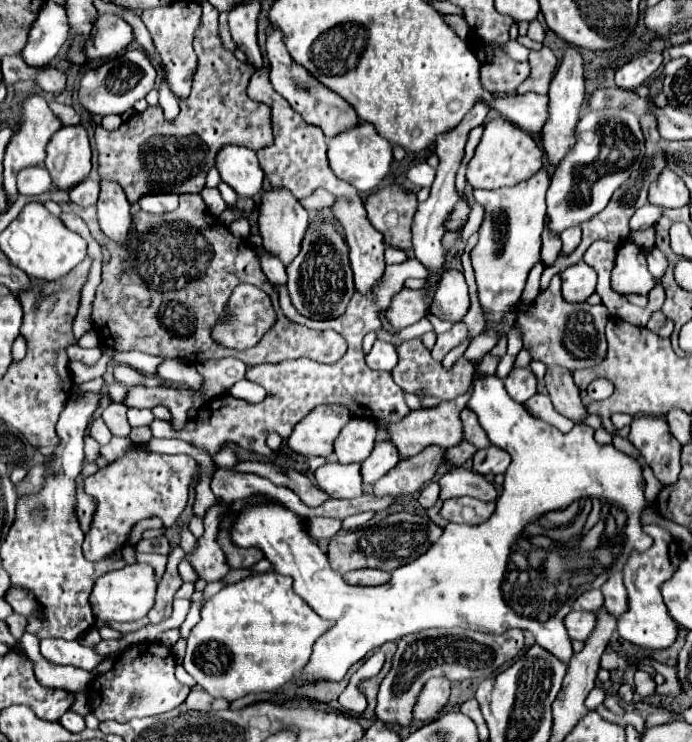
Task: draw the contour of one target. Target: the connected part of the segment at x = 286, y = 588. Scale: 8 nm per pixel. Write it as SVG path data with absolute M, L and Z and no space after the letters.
M276 572L252 574L236 584L224 586L202 606L200 622L192 628L188 636L184 668L210 696L224 698L228 702L244 698L246 694L276 692L306 666L314 642L328 628L330 622L320 618L302 598L292 592L290 576L282 576Z

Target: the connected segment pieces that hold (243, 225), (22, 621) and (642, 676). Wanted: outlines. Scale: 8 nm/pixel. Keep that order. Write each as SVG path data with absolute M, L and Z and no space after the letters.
M248 220L232 222L232 224L228 226L228 230L230 230L234 236L238 236L238 238L248 238L248 236L250 236L250 224L248 224Z
M12 614L12 616L6 618L6 624L8 624L12 636L20 642L20 638L22 638L22 634L24 634L24 628L26 628L26 618L20 616L20 614Z
M636 670L636 674L634 674L634 690L644 700L652 698L652 696L656 696L656 682L648 672Z

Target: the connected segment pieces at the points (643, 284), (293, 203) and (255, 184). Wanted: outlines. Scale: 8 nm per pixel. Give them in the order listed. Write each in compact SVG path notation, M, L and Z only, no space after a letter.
M624 240L612 270L612 290L618 294L648 294L656 280L648 272L646 254L640 246Z
M282 188L282 190L268 190L262 194L258 204L258 230L262 234L262 244L268 252L276 254L284 264L292 262L294 256L298 254L306 226L308 226L308 212L298 202L298 198L290 194L290 190Z
M228 144L216 154L216 168L222 180L238 196L256 196L262 190L264 172L258 164L256 152L244 146Z

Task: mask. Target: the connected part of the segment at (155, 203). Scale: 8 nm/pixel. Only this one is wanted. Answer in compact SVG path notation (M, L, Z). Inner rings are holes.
M144 194L138 200L140 208L146 212L172 212L178 206L178 194Z

